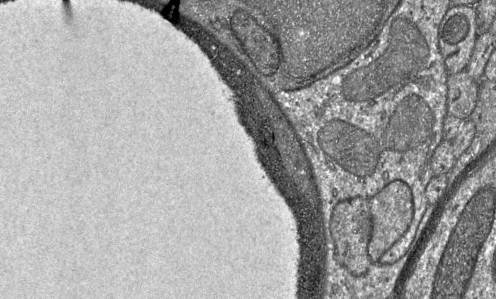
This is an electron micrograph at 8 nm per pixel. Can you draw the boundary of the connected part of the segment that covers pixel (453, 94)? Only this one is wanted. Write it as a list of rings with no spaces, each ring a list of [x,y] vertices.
[[[465,70],[450,74],[447,85],[447,113],[462,121],[468,120],[477,103],[479,82]]]

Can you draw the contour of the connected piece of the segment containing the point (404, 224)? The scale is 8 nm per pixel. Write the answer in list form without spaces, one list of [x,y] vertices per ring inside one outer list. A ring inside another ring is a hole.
[[[395,180],[369,199],[372,217],[372,233],[368,254],[372,263],[407,231],[413,218],[413,196],[409,186]]]

